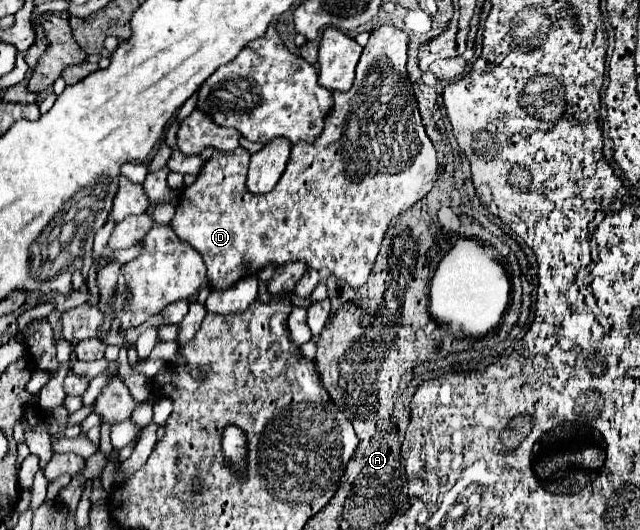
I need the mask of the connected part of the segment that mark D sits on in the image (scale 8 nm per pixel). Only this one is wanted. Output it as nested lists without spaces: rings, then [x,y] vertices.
[[[379,26],[371,32],[369,36],[369,42],[367,46],[363,48],[363,54],[361,54],[361,60],[357,64],[357,76],[355,76],[355,82],[353,82],[353,88],[345,94],[333,94],[333,100],[335,100],[335,106],[333,110],[329,112],[329,118],[325,122],[325,130],[321,134],[321,138],[317,138],[317,144],[303,144],[299,142],[293,150],[291,150],[291,158],[287,162],[287,170],[283,172],[281,180],[277,182],[275,190],[271,190],[269,194],[249,194],[247,188],[245,188],[245,180],[247,180],[247,166],[249,166],[249,152],[245,148],[237,148],[233,154],[213,154],[207,162],[205,162],[205,168],[199,172],[195,184],[187,186],[185,192],[179,196],[179,204],[177,204],[177,212],[175,212],[175,218],[171,222],[175,234],[185,240],[187,244],[191,244],[201,256],[203,256],[203,262],[207,266],[207,280],[209,280],[209,286],[213,288],[229,288],[233,286],[237,280],[245,278],[245,276],[255,276],[259,274],[267,264],[275,262],[275,264],[287,264],[287,262],[295,262],[295,260],[305,260],[311,268],[315,270],[329,270],[333,276],[345,280],[349,286],[353,288],[359,288],[367,282],[369,274],[371,274],[371,268],[375,264],[375,258],[379,254],[379,248],[381,248],[381,240],[389,228],[389,222],[399,216],[401,212],[407,212],[413,204],[417,204],[421,198],[425,198],[425,194],[433,188],[435,180],[437,180],[437,152],[431,144],[431,140],[427,138],[425,134],[425,128],[421,124],[421,116],[419,116],[419,110],[417,110],[417,100],[415,100],[415,94],[413,94],[413,86],[407,78],[407,70],[405,70],[405,64],[407,64],[407,46],[409,46],[409,36],[395,28],[395,26]]]

